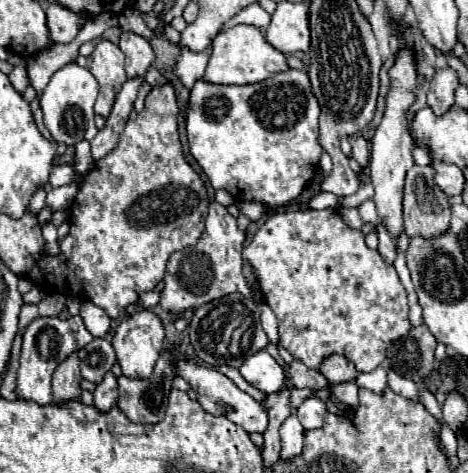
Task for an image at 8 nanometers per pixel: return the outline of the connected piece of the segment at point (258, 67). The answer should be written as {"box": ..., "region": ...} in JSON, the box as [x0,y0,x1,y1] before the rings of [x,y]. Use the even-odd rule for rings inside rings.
{"box":[203,25,289,85],"region":[[[237,25],[231,29],[219,31],[211,39],[211,55],[209,55],[209,63],[207,63],[203,81],[215,83],[215,85],[245,85],[245,83],[265,81],[271,75],[287,71],[287,69],[289,67],[285,63],[285,55],[273,49],[257,27]]]}

